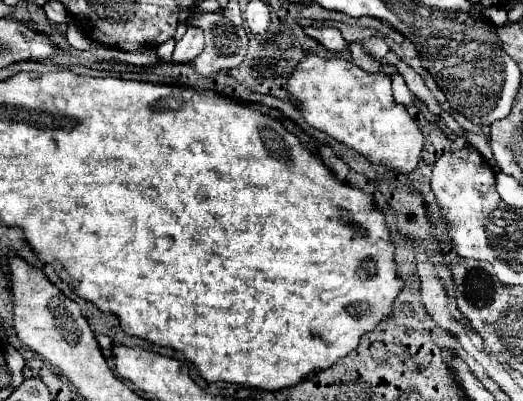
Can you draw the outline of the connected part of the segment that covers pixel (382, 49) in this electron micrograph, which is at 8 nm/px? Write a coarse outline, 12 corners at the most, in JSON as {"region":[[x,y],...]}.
{"region":[[381,37],[365,41],[373,59],[387,55],[389,47]]}

